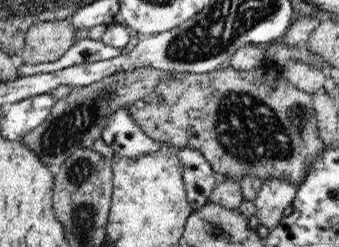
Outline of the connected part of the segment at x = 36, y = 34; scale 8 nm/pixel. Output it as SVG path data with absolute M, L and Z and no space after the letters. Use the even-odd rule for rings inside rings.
M69 19L34 24L24 35L18 63L44 63L60 59L75 43L76 28Z

